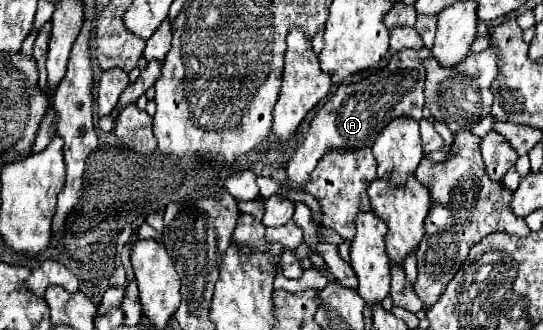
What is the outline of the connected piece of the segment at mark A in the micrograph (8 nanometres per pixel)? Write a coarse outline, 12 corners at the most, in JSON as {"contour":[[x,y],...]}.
{"contour":[[402,50],[384,70],[340,86],[318,110],[286,180],[260,196],[302,190],[332,150],[372,146],[392,118],[420,120],[422,60]]}

